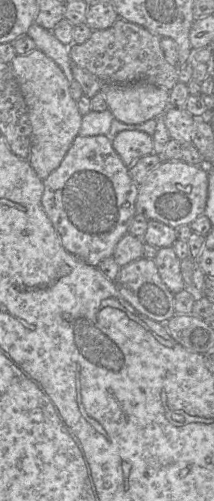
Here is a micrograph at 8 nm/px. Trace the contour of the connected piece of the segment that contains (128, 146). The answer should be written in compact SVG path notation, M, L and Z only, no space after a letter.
M121 131L112 138L114 150L127 167L151 154L153 145L153 138L141 131Z

